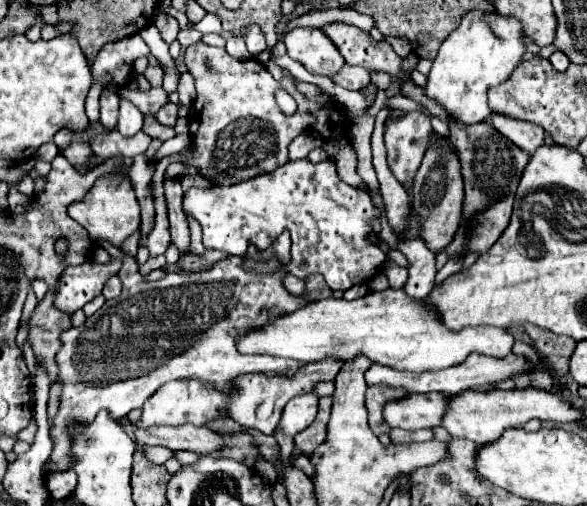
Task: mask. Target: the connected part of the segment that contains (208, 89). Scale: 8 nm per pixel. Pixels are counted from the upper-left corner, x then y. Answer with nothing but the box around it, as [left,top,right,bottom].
[183,43,371,193]

